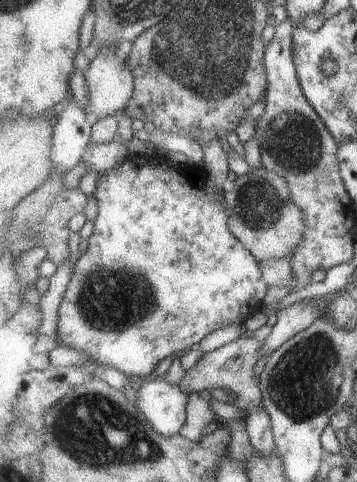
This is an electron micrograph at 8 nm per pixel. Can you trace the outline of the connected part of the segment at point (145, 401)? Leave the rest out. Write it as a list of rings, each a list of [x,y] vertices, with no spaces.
[[[158,378],[145,383],[137,393],[138,407],[157,431],[165,436],[175,436],[181,432],[188,419],[190,395],[180,384]]]

